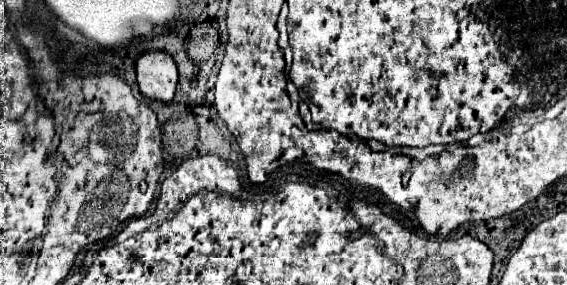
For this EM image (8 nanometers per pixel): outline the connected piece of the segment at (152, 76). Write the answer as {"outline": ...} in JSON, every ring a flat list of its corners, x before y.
{"outline":[[149,50,135,60,139,90,147,98,161,102,173,100,177,86,177,66,167,52]]}

